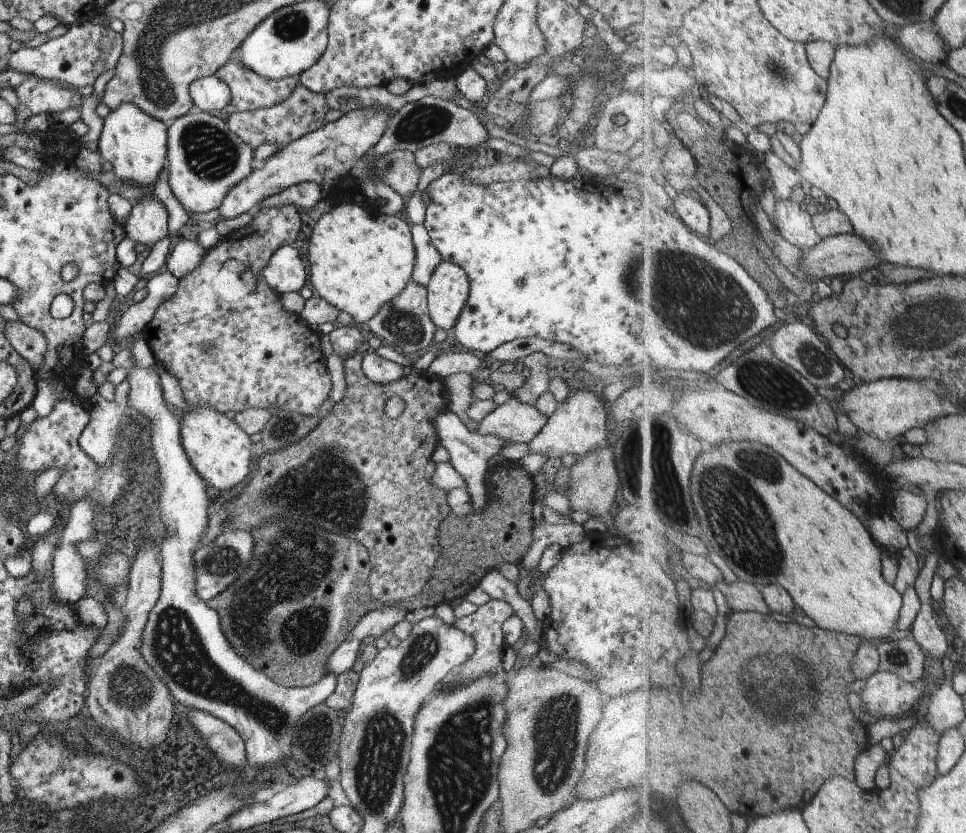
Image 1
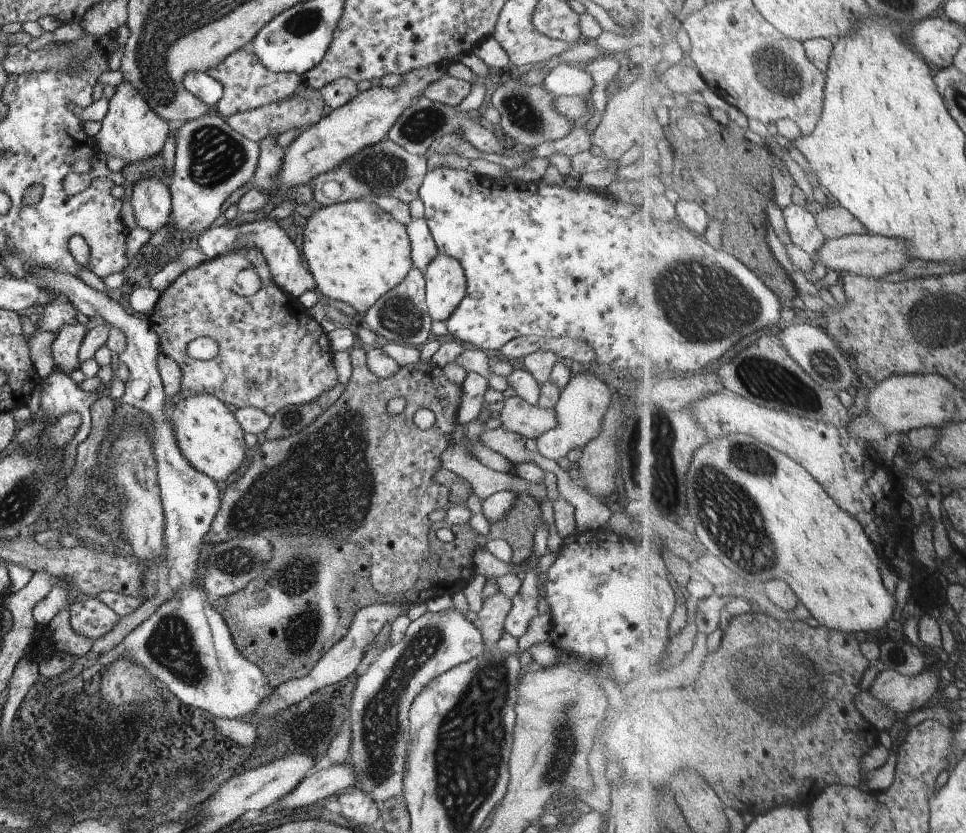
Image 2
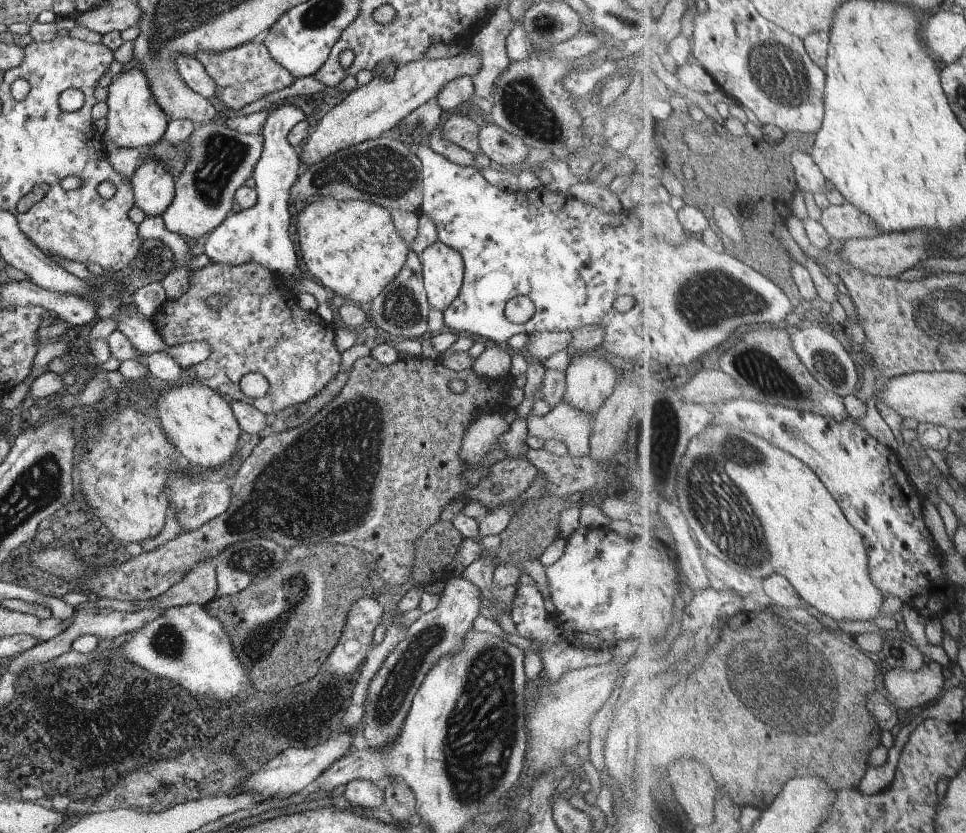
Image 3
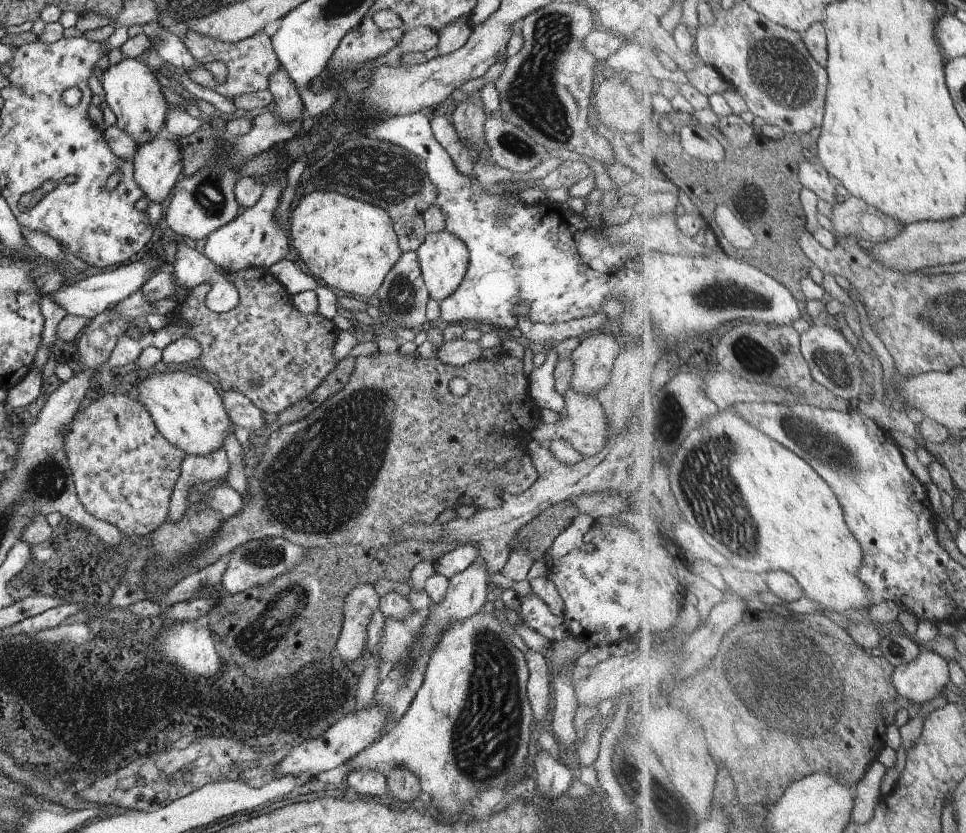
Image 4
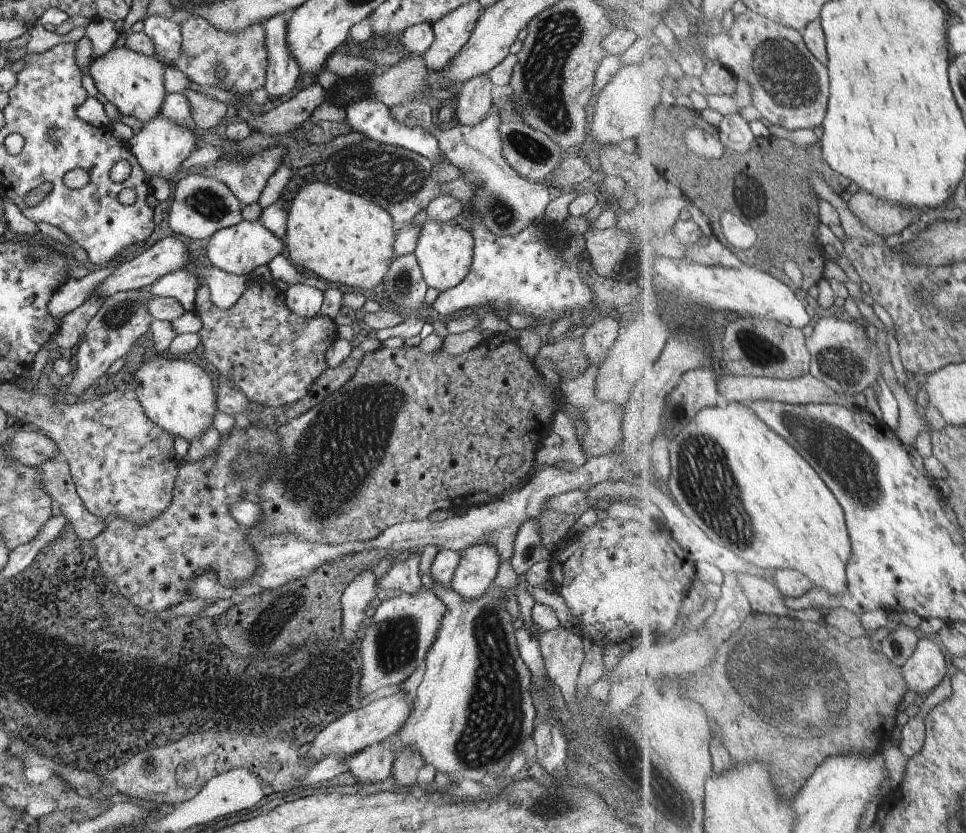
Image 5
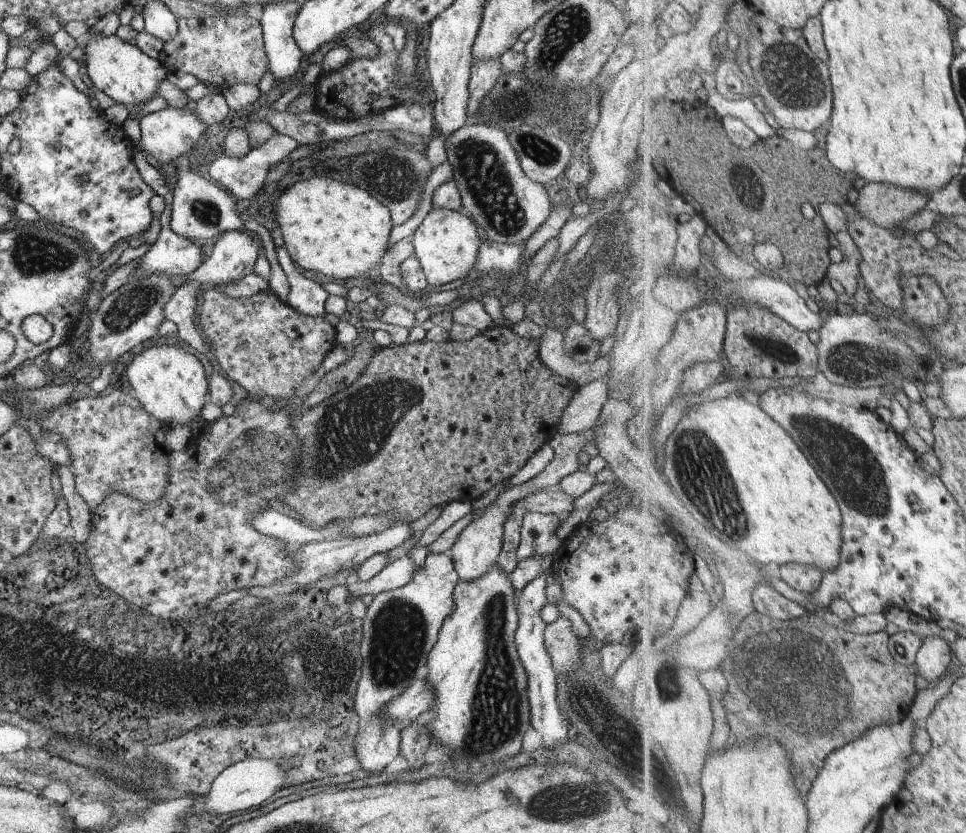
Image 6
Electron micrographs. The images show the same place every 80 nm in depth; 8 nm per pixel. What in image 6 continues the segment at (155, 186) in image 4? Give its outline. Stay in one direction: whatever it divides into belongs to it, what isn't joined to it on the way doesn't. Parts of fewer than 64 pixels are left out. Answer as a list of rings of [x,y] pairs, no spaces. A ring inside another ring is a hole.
[[[169,106],[169,108],[145,114],[139,120],[139,130],[139,142],[132,143],[131,148],[137,146],[143,157],[145,157],[145,152],[148,152],[159,165],[159,162],[171,163],[171,160],[179,155],[188,155],[189,150],[193,148],[199,136],[210,129],[191,110],[186,108],[175,110],[175,108]]]

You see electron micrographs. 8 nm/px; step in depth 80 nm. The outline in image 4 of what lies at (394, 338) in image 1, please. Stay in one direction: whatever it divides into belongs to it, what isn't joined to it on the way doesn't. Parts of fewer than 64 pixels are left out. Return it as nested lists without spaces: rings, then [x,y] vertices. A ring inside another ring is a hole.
[[[414,251],[401,253],[399,260],[393,264],[393,268],[383,278],[383,284],[376,292],[376,306],[381,314],[381,320],[390,328],[407,328],[409,330],[421,330],[425,318],[425,308],[428,302],[427,290],[421,279],[417,256]]]

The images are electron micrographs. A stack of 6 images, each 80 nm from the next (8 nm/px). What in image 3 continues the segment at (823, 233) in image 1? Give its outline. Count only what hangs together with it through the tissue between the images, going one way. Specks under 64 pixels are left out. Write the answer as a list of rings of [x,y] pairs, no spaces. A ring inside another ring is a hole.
[[[845,200],[841,205],[829,205],[822,210],[821,223],[827,232],[840,241],[870,239],[883,233],[882,228],[856,204]]]

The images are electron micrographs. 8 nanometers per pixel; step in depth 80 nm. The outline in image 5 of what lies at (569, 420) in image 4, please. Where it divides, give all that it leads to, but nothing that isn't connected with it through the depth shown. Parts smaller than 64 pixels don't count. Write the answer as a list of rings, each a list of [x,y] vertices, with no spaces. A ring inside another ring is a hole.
[[[586,368],[583,374],[579,375],[575,379],[566,379],[561,381],[559,385],[559,391],[564,398],[564,403],[569,406],[575,406],[579,412],[581,412],[581,420],[585,423],[586,429],[581,435],[579,440],[579,446],[583,452],[587,452],[591,457],[603,456],[603,454],[613,454],[619,444],[621,444],[621,422],[625,409],[613,402],[601,401],[592,391],[591,383],[594,379],[596,368]]]

